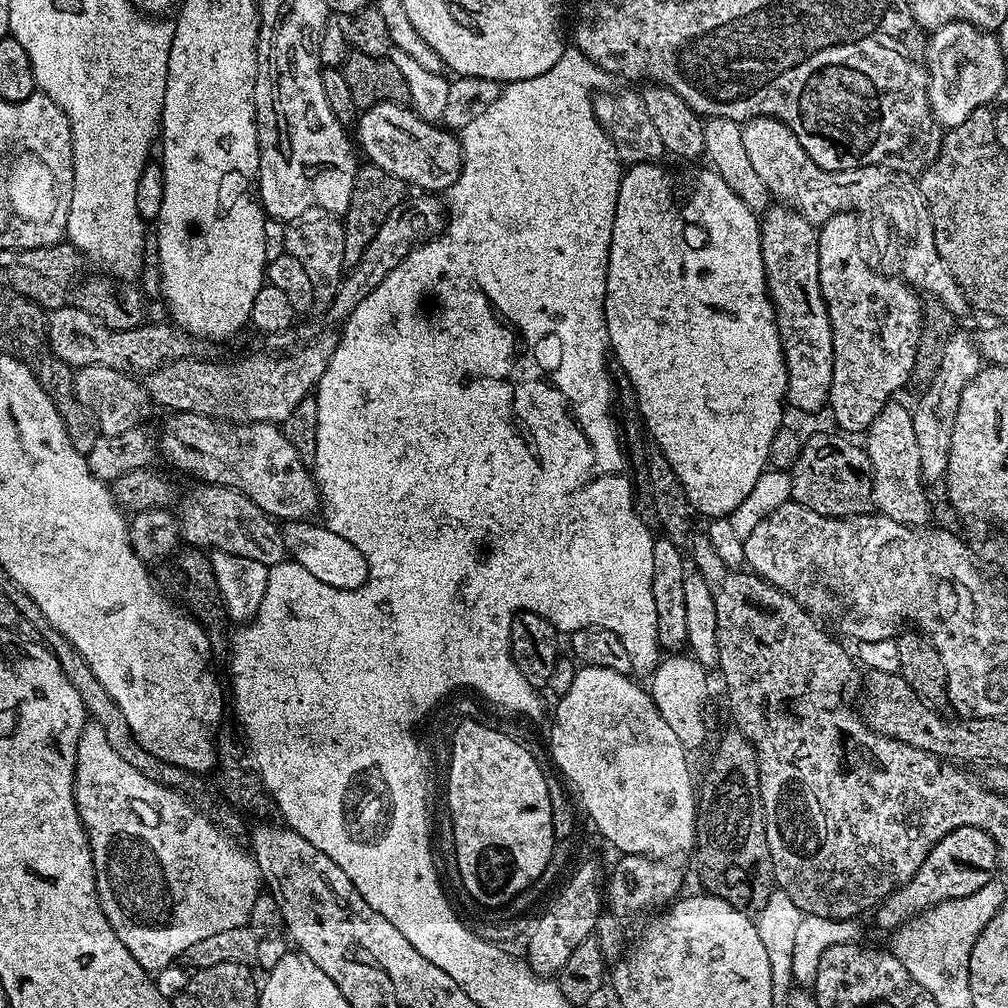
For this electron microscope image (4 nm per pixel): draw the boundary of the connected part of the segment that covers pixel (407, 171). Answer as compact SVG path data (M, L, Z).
M382 102L363 109L354 131L359 151L368 155L367 163L386 170L386 174L394 174L394 178L404 181L405 185L412 187L413 184L416 187L413 189L428 194L443 193L458 178L460 167L464 164L459 135L422 119L404 104Z

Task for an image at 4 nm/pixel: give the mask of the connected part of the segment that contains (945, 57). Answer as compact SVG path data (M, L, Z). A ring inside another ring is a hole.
M963 22L949 24L947 28L935 29L926 40L926 71L928 74L928 103L932 106L932 114L937 125L947 130L958 126L958 122L966 122L966 118L976 108L991 105L1000 95L1000 87L1006 79L1004 60L1006 54L1000 48L999 39L991 31L981 30L978 33L978 80L972 68L964 68L960 64L958 46L966 52L972 52L972 25Z

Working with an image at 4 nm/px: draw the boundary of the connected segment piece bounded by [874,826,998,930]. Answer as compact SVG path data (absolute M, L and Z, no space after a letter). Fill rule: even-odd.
M962 826L958 830L950 830L950 834L943 836L934 846L934 850L930 850L926 862L922 862L920 869L896 891L884 897L874 912L877 926L896 930L908 920L944 900L974 894L976 890L992 882L998 868L992 865L994 844L988 844L988 839L991 837L987 830L974 826Z

